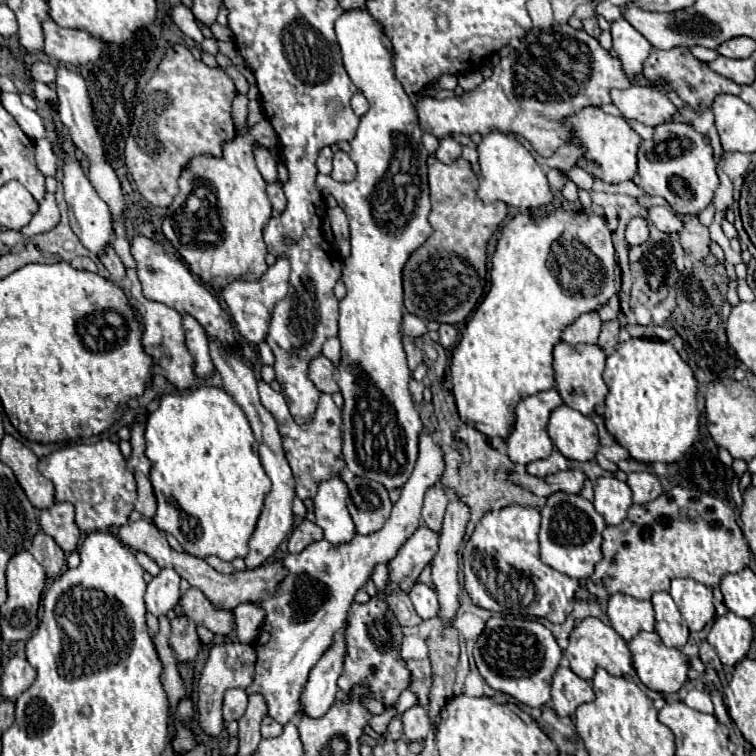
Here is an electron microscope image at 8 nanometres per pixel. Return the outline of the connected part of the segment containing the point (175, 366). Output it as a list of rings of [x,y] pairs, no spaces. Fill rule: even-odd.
[[[126,268],[126,278],[132,282],[132,292],[130,296],[136,300],[136,306],[140,310],[140,320],[144,324],[144,336],[142,336],[142,344],[144,350],[168,372],[168,380],[178,388],[178,390],[186,390],[194,384],[196,374],[194,374],[194,356],[190,354],[188,346],[186,346],[186,338],[184,338],[184,328],[182,328],[182,316],[160,302],[152,302],[146,300],[140,288],[140,282],[136,278],[136,270],[134,268]]]

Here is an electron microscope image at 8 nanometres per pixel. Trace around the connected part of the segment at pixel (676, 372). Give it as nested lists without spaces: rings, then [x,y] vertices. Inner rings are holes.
[[[630,338],[628,342],[620,342],[616,352],[606,358],[604,382],[608,386],[606,396],[606,412],[604,422],[608,432],[616,438],[620,446],[624,446],[630,456],[638,462],[676,462],[698,438],[698,408],[696,408],[696,380],[690,366],[680,358],[670,342],[646,340],[646,338]]]

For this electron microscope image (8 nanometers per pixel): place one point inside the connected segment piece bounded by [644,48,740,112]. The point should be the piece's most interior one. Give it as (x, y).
(694, 82)

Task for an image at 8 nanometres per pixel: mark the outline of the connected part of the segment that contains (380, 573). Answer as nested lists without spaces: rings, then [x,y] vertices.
[[[376,566],[376,574],[372,574],[376,590],[382,594],[382,586],[388,586],[388,568],[386,566]]]

